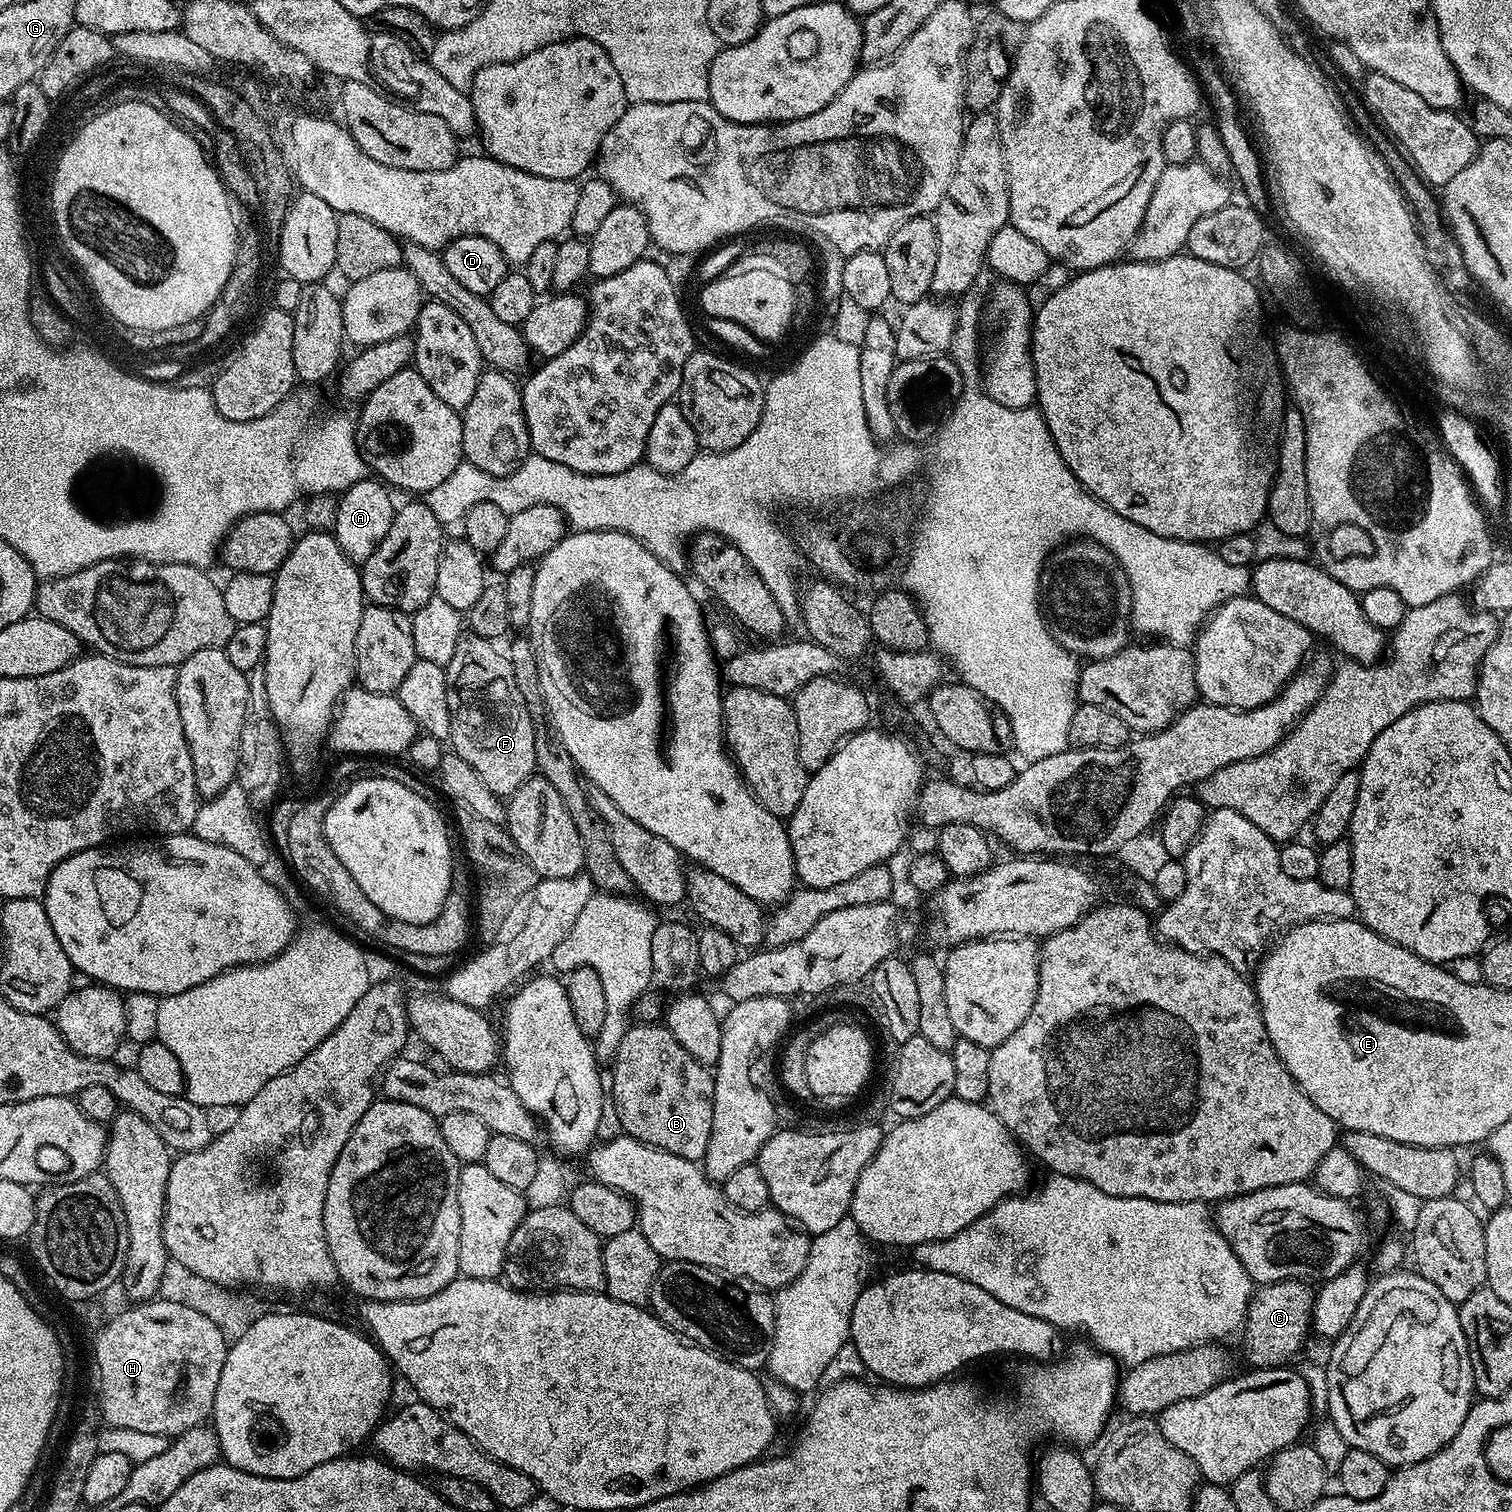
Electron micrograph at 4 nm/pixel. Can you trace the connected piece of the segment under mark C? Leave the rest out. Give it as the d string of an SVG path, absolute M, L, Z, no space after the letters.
M1283 1280L1257 1287L1248 1303L1242 1337L1244 1352L1252 1368L1279 1368L1304 1344L1312 1332L1312 1307L1316 1293L1311 1283L1303 1280Z

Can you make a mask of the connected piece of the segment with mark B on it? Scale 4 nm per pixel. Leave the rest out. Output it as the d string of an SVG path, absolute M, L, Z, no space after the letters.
M660 1022L633 1023L618 1045L618 1054L610 1069L614 1076L610 1101L621 1119L623 1135L648 1144L651 1148L678 1154L678 1158L703 1161L706 1146L710 1146L710 1130L714 1122L712 1099L716 1082L713 1073L702 1062L698 1062L690 1050L685 1050L679 1044L678 1038L674 1038L667 1026Z

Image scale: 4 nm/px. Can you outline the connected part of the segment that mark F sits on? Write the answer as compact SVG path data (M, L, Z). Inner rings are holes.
M461 635L458 647L454 649L454 658L445 667L446 702L450 702L450 741L451 751L457 752L470 766L474 766L474 774L490 786L494 795L507 798L513 796L526 781L531 780L536 772L534 758L534 722L530 718L530 710L526 710L526 702L522 694L518 694L518 686L514 683L514 670L510 666L507 655L500 652L495 643L481 636Z

